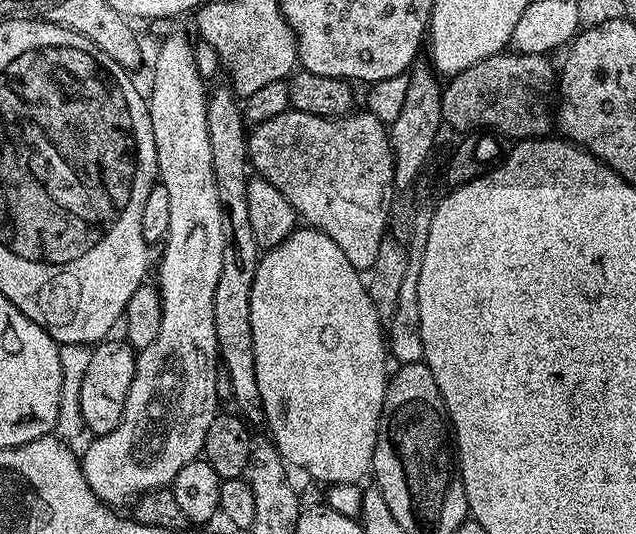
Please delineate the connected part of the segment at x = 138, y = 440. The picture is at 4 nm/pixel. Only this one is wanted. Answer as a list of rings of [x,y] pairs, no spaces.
[[[172,32],[164,36],[155,53],[155,74],[151,77],[151,97],[147,101],[147,110],[153,123],[153,139],[157,147],[157,163],[159,172],[157,174],[158,184],[165,187],[169,195],[169,227],[167,235],[162,242],[163,258],[159,261],[159,281],[157,288],[163,300],[163,314],[161,315],[161,331],[157,331],[157,339],[149,343],[149,347],[138,350],[135,358],[135,374],[133,383],[129,387],[129,395],[123,404],[123,414],[113,427],[113,431],[96,436],[95,442],[81,453],[81,464],[83,466],[83,478],[89,483],[93,495],[97,495],[105,505],[120,507],[119,505],[130,506],[132,502],[150,493],[152,489],[161,489],[170,486],[174,482],[177,471],[185,467],[190,461],[196,460],[203,452],[205,435],[209,431],[209,423],[220,412],[219,406],[219,385],[221,389],[221,362],[219,359],[219,348],[217,347],[217,330],[213,327],[213,291],[217,291],[217,278],[221,276],[221,255],[225,251],[225,231],[221,228],[221,203],[217,199],[217,179],[213,179],[213,155],[209,151],[209,123],[207,122],[207,98],[209,96],[208,86],[204,77],[198,73],[195,62],[195,48],[193,41],[190,41],[183,33]]]

